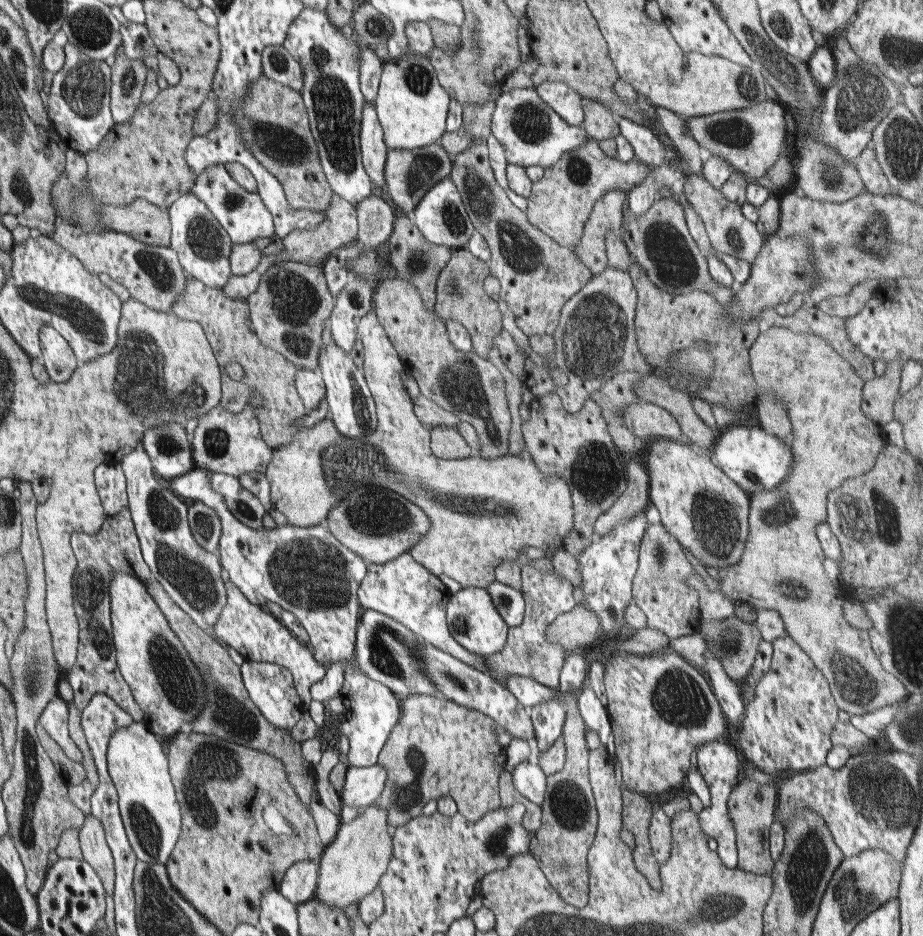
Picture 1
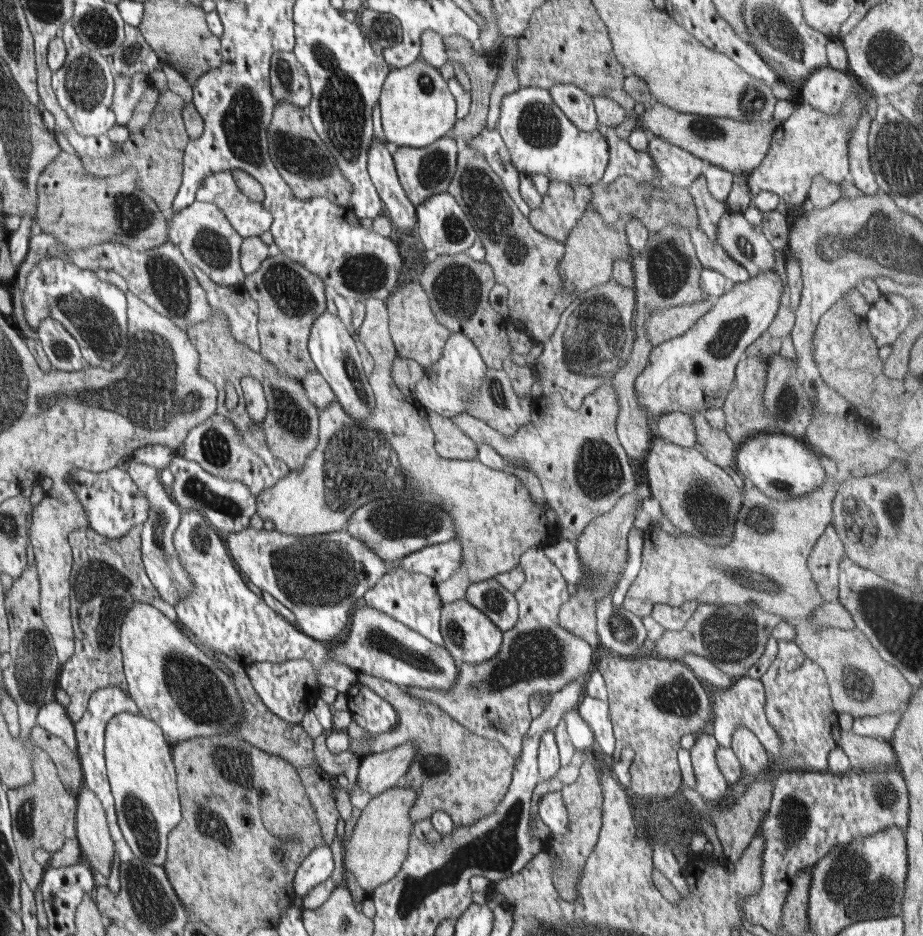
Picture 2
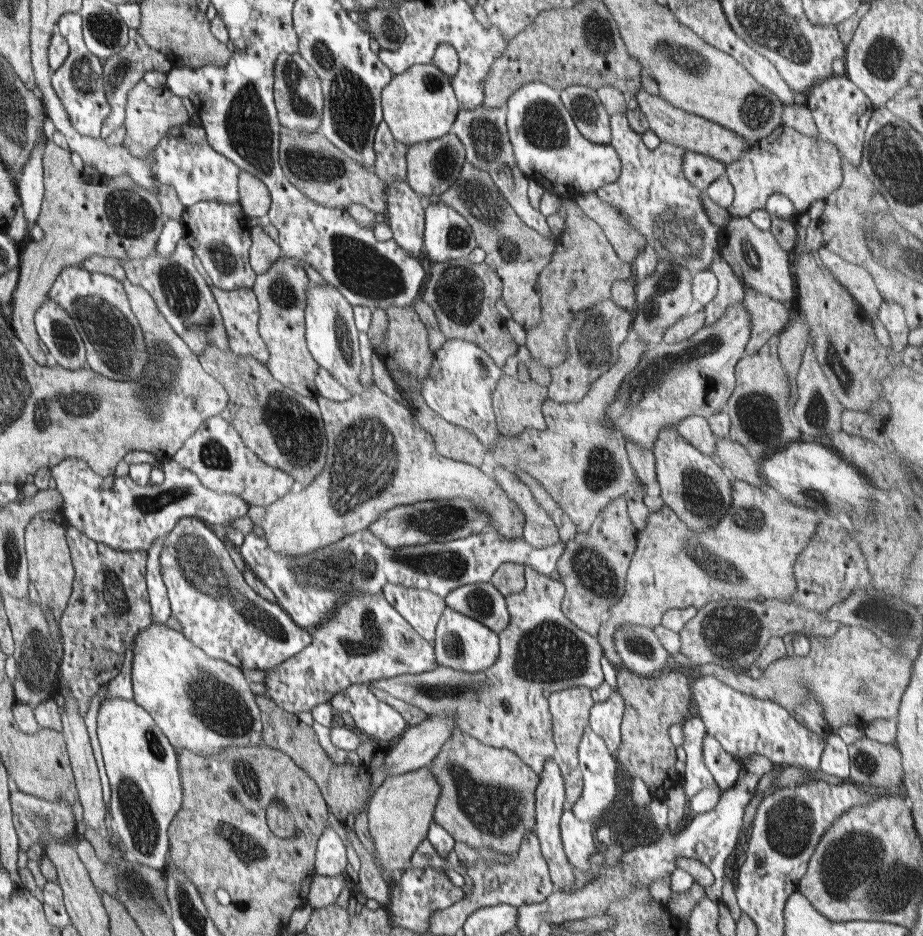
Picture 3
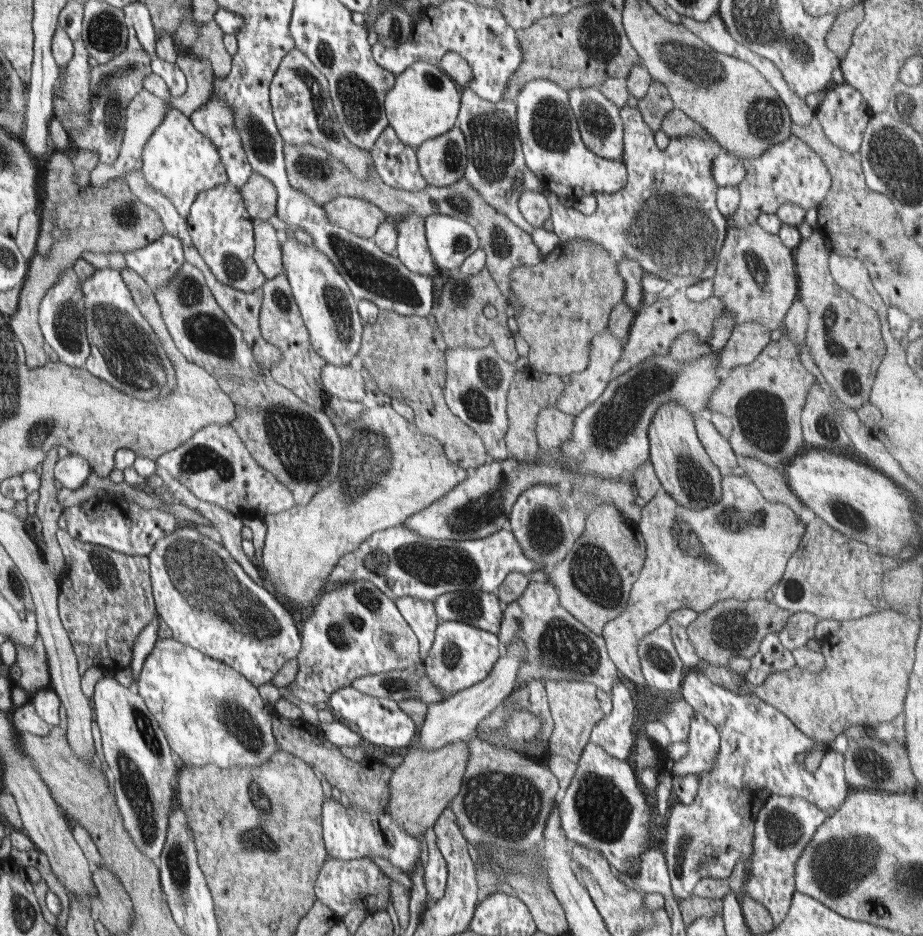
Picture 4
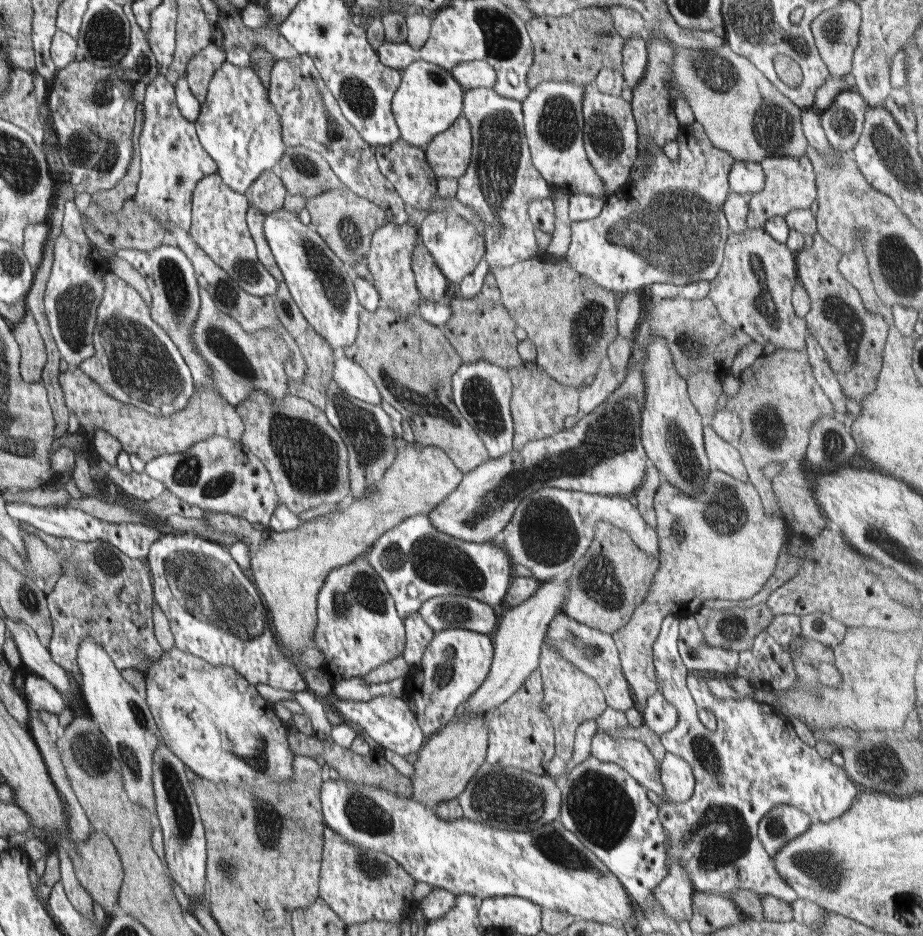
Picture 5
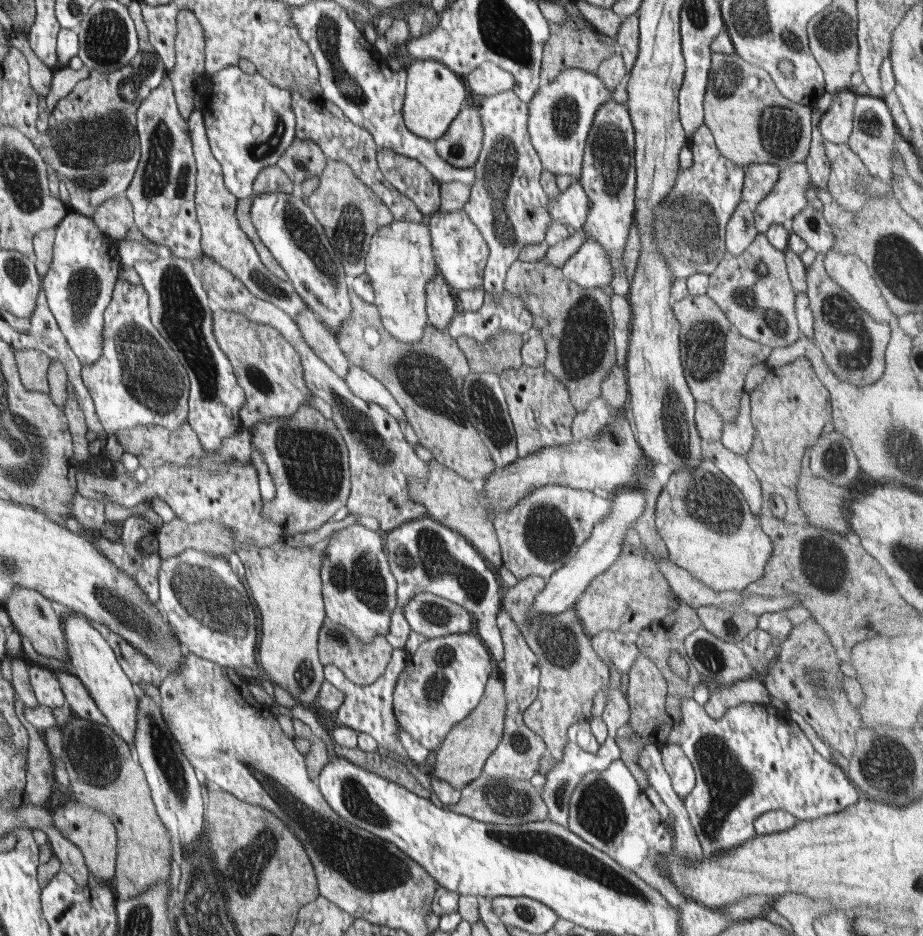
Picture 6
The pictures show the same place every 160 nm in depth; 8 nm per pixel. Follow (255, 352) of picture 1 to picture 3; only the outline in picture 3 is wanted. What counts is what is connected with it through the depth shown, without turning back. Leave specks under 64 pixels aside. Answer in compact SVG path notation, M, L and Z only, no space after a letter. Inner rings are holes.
M208 345L204 349L204 354L198 358L203 369L210 373L229 394L229 403L220 414L224 420L239 432L243 443L256 453L260 460L268 466L288 473L297 487L306 489L327 465L328 437L316 397L302 396L284 386L271 375L266 365L253 356L238 356L230 351L220 351L214 345Z

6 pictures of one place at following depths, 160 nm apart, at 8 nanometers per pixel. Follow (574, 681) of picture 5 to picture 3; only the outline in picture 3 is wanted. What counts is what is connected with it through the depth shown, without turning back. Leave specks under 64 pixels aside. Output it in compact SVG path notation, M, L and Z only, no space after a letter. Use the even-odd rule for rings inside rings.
M580 686L551 691L547 701L552 716L556 758L571 769L578 768L578 745L582 741L584 729L589 726L590 709L595 704L591 690Z

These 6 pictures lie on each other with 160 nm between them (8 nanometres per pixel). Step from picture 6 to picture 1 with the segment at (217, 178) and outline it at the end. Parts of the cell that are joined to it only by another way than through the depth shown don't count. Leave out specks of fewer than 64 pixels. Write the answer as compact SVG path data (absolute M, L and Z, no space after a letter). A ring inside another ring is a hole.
M188 192L166 208L172 226L171 248L178 255L184 273L213 289L222 289L230 279L230 253L233 246L226 230L195 194Z

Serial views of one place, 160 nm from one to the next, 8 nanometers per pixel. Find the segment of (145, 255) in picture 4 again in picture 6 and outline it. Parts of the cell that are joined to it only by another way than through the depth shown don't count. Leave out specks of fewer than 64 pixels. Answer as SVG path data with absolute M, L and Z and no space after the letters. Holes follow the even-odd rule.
M161 254L155 262L136 262L134 268L149 294L149 313L162 339L175 352L191 383L187 422L207 452L217 452L223 440L243 427L239 412L247 403L230 359L216 344L214 306L196 272L194 260Z

